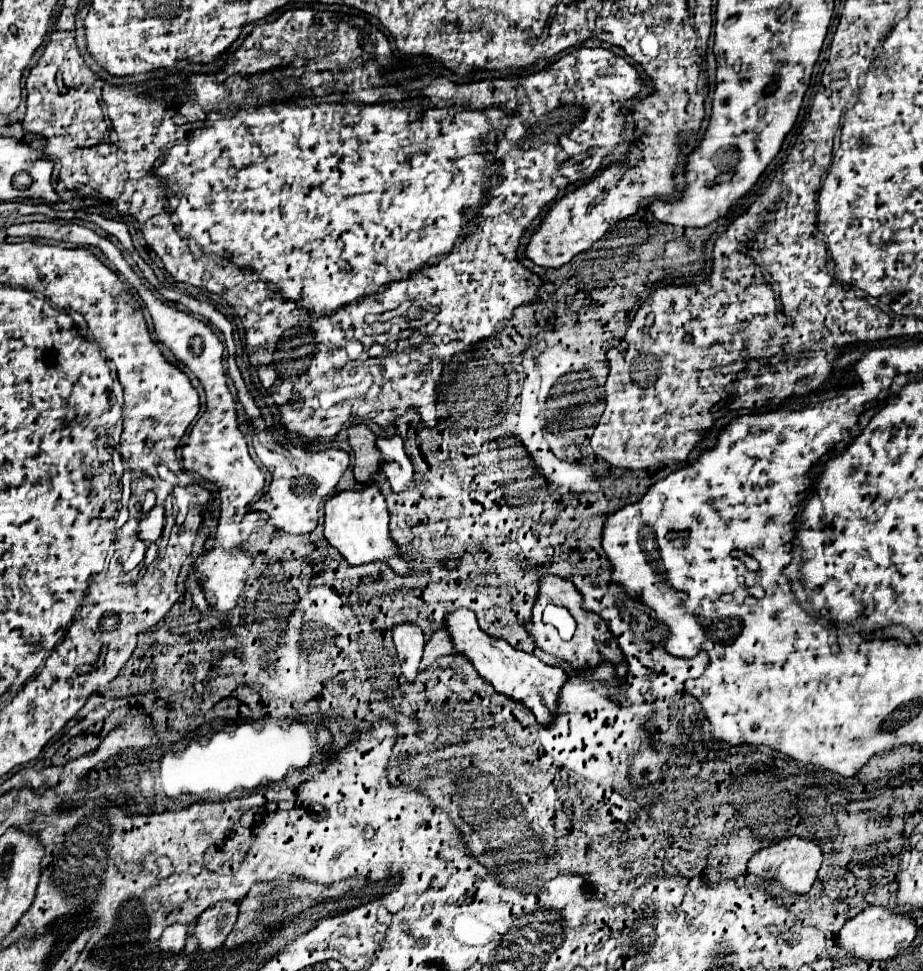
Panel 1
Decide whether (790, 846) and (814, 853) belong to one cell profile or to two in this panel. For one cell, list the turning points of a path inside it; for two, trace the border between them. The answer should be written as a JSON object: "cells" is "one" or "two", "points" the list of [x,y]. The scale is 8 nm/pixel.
{"cells":"one","points":[[802,848]]}

